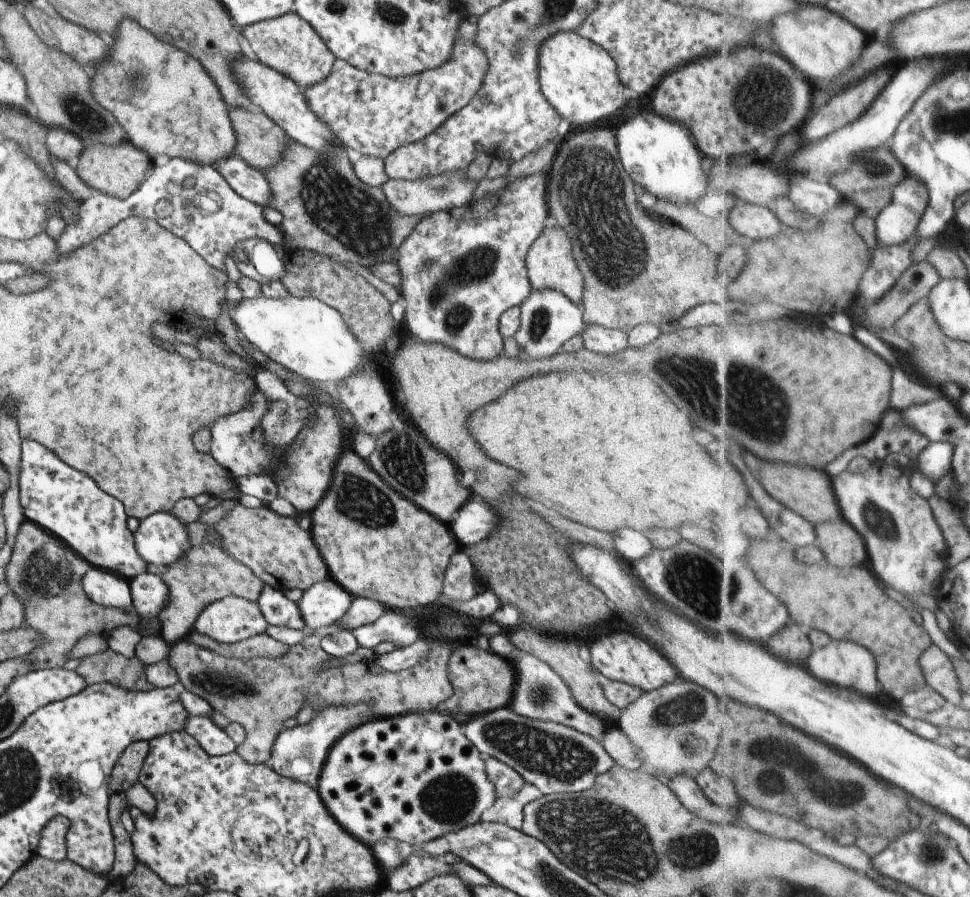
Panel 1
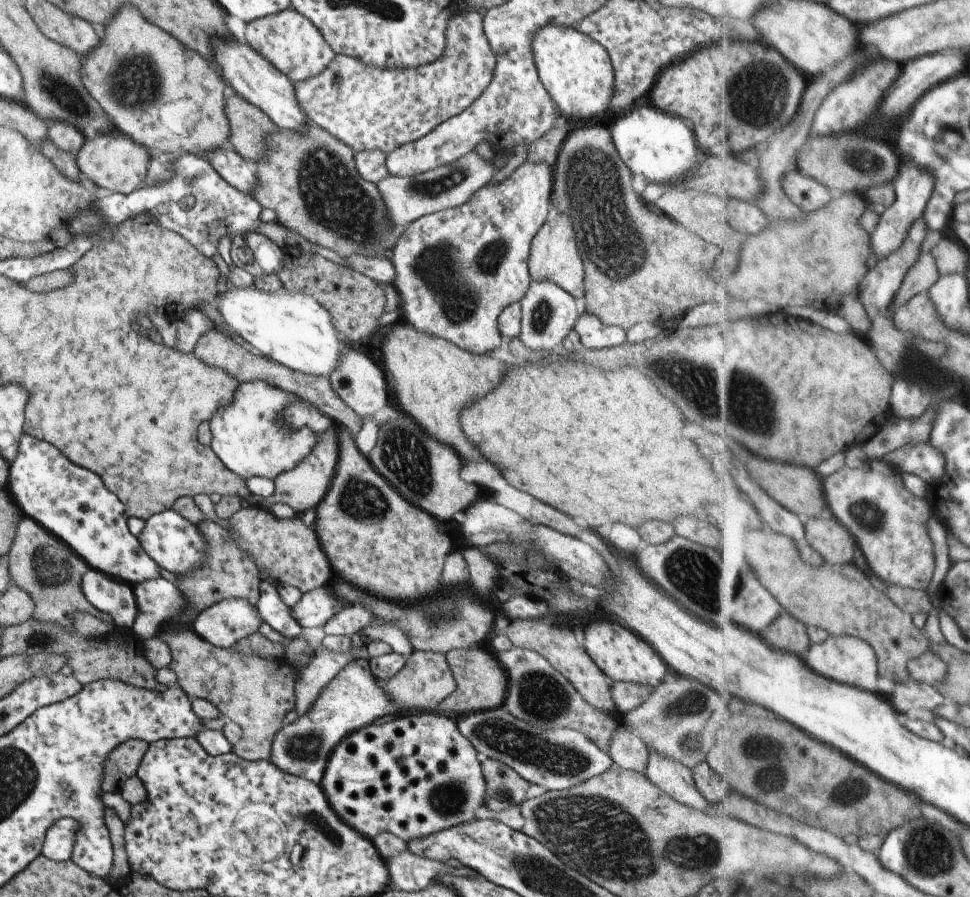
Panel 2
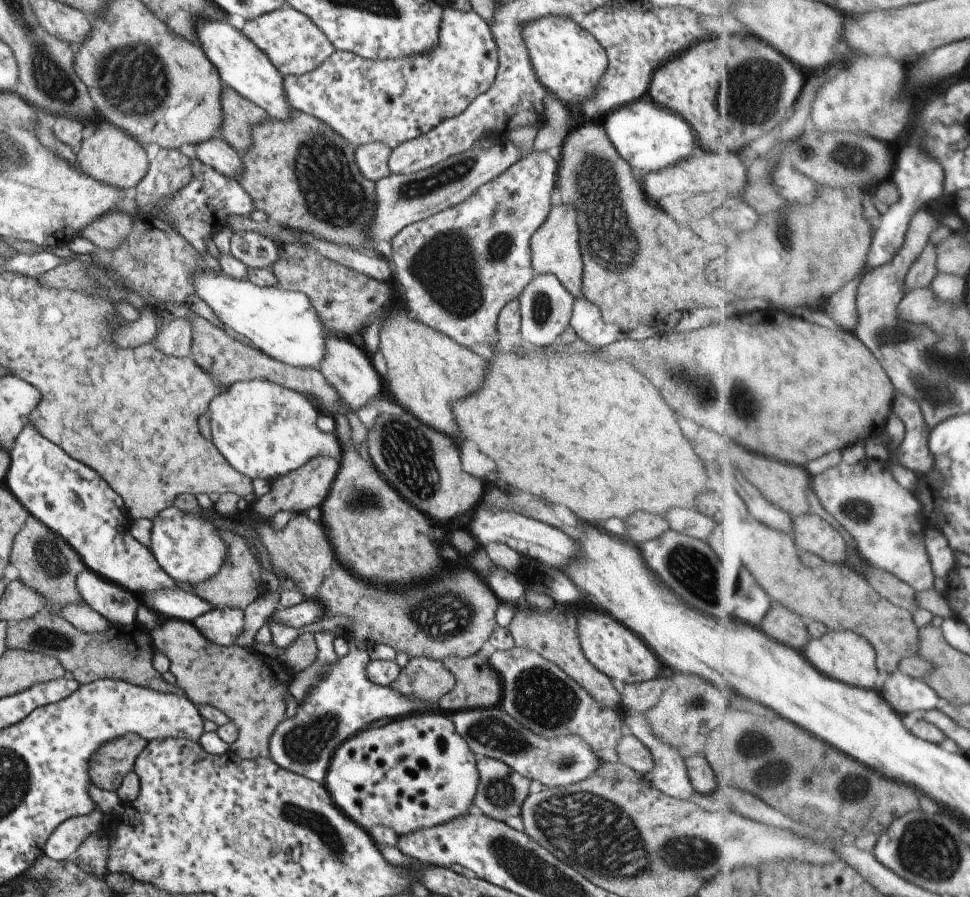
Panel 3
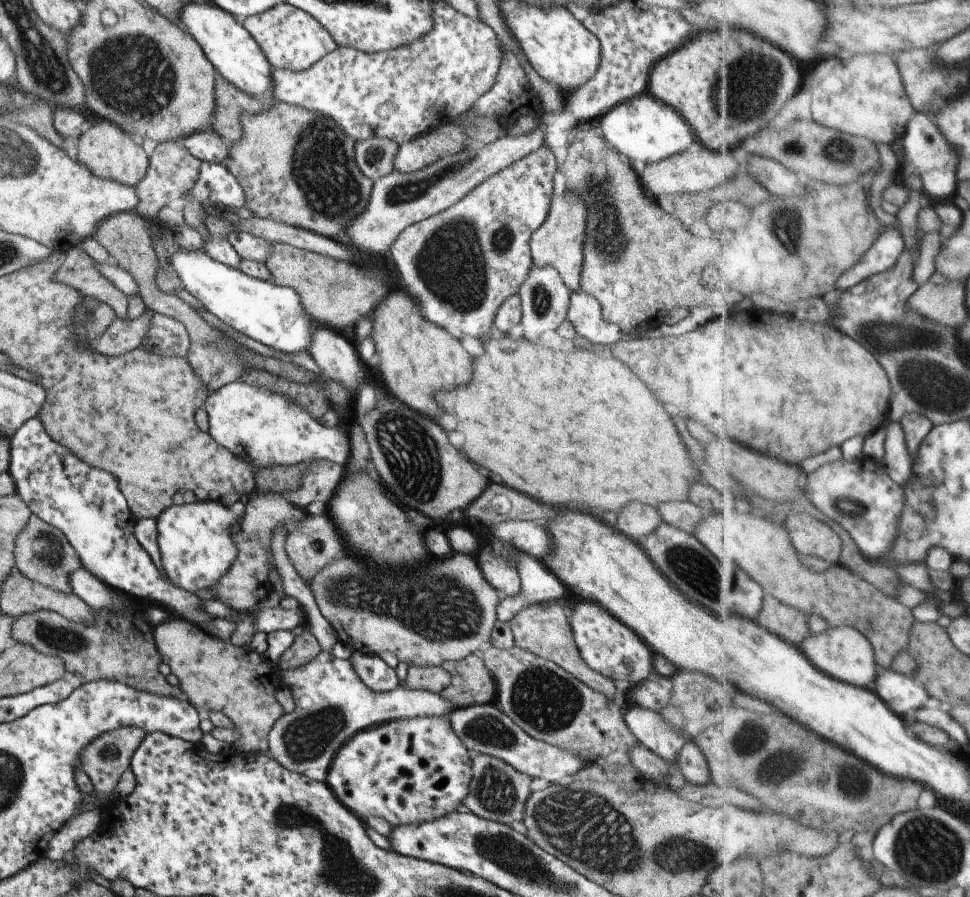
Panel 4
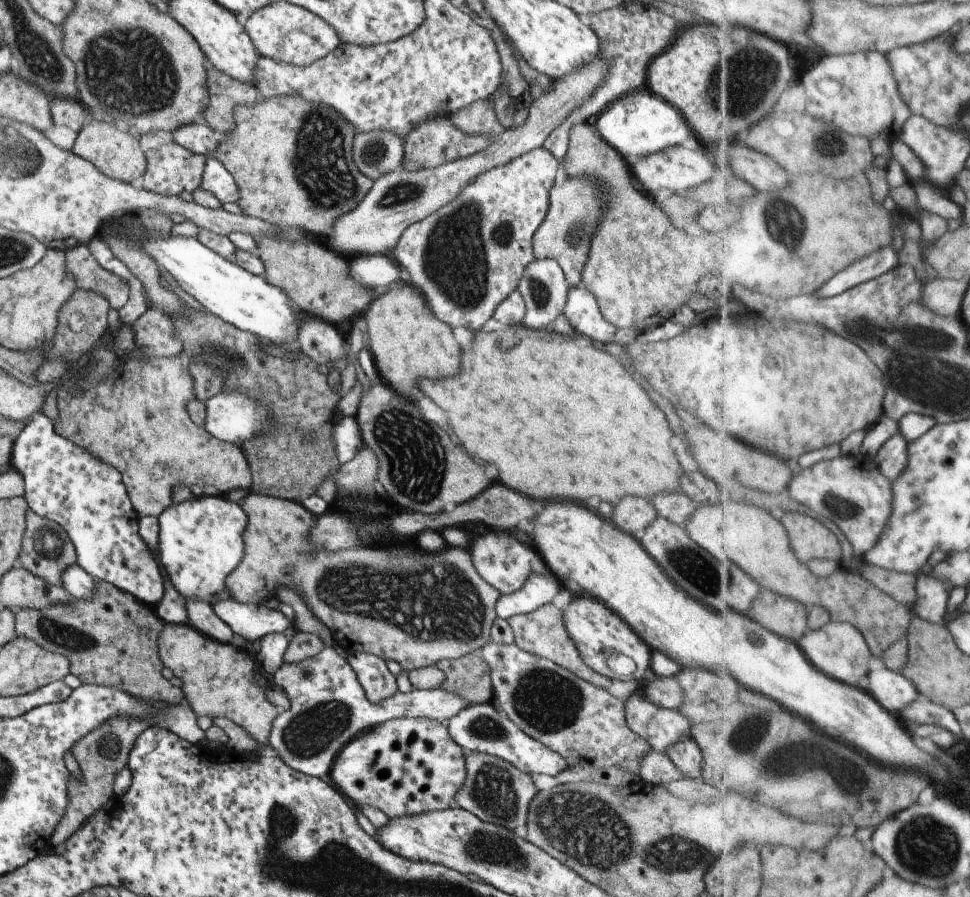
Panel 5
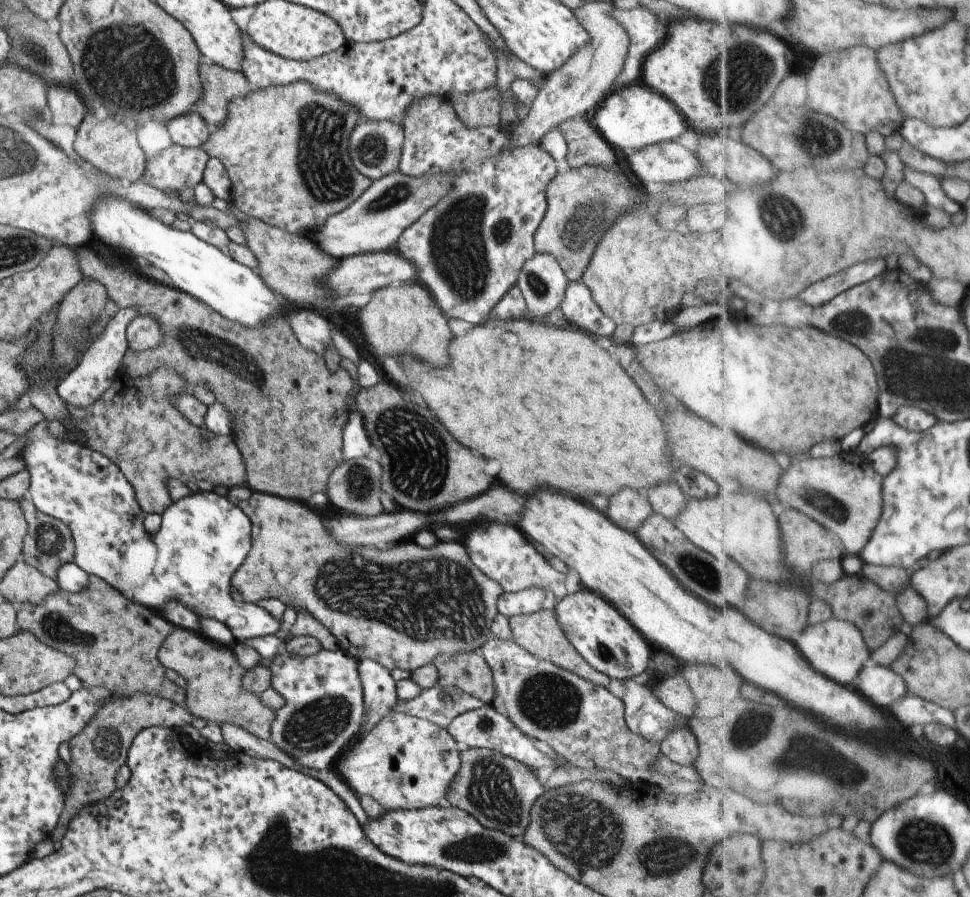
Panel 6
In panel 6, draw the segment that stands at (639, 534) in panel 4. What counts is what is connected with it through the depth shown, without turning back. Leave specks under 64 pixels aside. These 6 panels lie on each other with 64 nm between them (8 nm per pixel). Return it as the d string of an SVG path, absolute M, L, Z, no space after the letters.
M629 489L609 498L605 516L614 526L635 534L651 512L644 493Z

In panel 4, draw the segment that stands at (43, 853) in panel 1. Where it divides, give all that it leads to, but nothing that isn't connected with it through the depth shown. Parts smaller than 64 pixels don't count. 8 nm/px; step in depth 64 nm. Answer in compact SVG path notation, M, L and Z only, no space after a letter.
M100 809L89 810L89 812L79 813L73 818L67 819L46 844L45 857L49 860L62 860L63 854L71 852L71 848L76 846L79 840L96 832L100 813Z

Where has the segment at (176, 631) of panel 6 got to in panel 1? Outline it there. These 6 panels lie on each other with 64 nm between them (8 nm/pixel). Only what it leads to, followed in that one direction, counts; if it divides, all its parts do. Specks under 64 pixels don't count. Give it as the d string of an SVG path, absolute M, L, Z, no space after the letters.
M184 637L170 646L166 661L187 692L206 700L213 711L243 727L245 738L234 748L235 754L249 764L259 764L269 760L273 741L283 729L283 722L295 717L305 704L313 711L325 706L363 704L369 717L375 719L435 711L439 703L452 695L447 678L449 652L446 646L434 646L427 660L399 672L385 672L375 662L366 660L323 668L326 660L327 664L333 660L332 656L320 647L300 643L289 647L279 658L241 660L199 648Z

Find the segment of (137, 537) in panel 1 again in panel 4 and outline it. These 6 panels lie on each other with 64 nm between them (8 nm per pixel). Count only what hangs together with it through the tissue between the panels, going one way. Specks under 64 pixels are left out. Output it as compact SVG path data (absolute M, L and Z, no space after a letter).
M196 500L191 504L169 505L155 519L156 544L161 568L173 586L191 594L211 590L211 586L229 570L237 556L231 540L232 526L239 526L245 516L244 500L225 506L218 500Z

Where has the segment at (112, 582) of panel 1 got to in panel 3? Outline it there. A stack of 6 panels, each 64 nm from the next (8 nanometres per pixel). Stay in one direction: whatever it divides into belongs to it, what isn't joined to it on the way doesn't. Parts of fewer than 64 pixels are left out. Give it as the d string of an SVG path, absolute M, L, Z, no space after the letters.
M85 568L75 578L75 590L84 604L114 624L131 624L136 618L138 596L111 584Z

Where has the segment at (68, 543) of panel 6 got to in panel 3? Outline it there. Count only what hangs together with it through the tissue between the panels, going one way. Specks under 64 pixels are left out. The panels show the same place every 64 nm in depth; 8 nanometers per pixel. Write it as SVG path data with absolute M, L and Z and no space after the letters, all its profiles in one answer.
M29 515L23 522L21 530L14 536L9 555L9 564L17 570L17 578L27 586L33 588L37 594L45 598L47 608L51 604L84 604L77 590L75 578L86 566L79 555L53 530L49 530L43 522Z

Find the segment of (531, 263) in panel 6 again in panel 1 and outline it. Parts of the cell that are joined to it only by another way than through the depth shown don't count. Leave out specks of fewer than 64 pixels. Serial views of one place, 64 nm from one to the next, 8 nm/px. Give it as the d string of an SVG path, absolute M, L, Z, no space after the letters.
M530 290L527 298L519 304L519 330L515 332L515 342L519 344L519 358L535 361L547 356L553 356L561 351L564 342L573 336L579 335L581 330L582 312L557 290Z

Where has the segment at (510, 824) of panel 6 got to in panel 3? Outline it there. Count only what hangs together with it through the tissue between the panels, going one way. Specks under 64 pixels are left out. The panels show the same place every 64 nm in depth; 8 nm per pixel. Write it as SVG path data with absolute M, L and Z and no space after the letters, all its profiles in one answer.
M477 757L475 768L479 774L479 780L477 780L477 790L471 807L477 808L483 816L501 822L505 822L505 818L511 818L511 816L520 816L521 803L528 795L527 790L531 781L523 778L504 762L491 757Z

